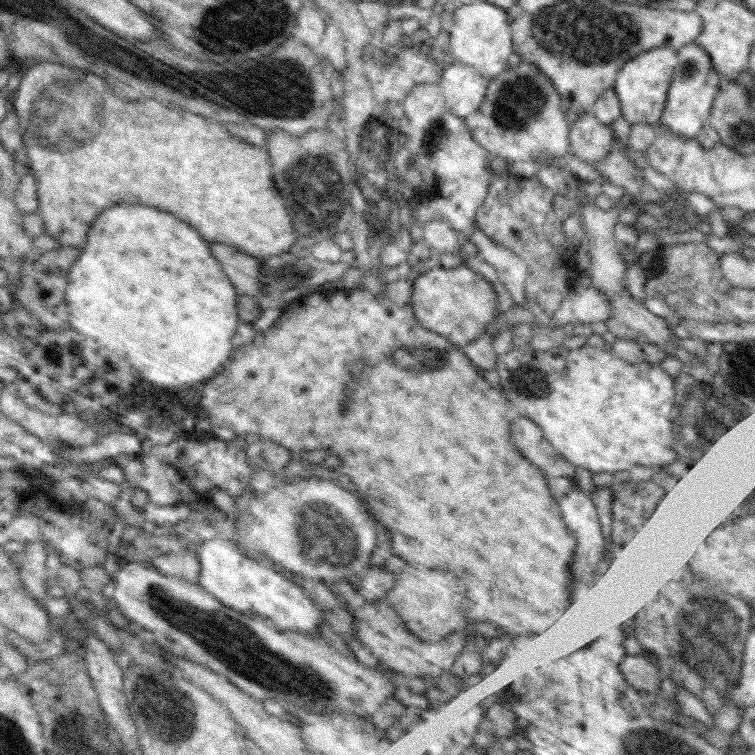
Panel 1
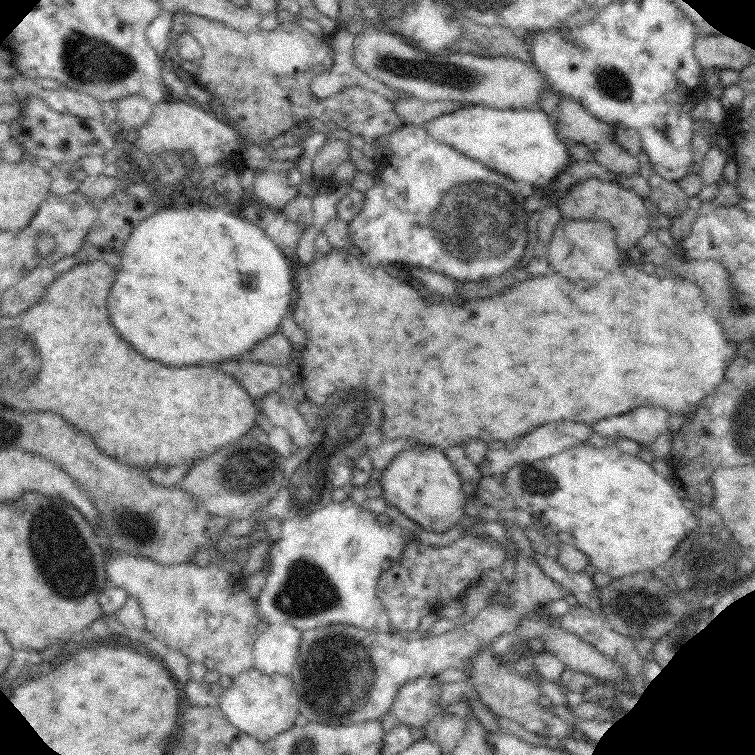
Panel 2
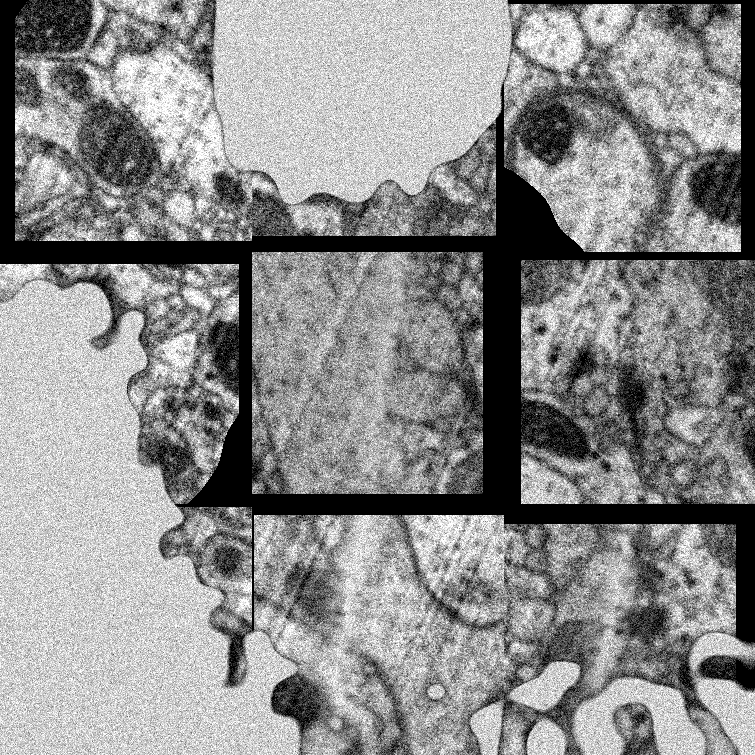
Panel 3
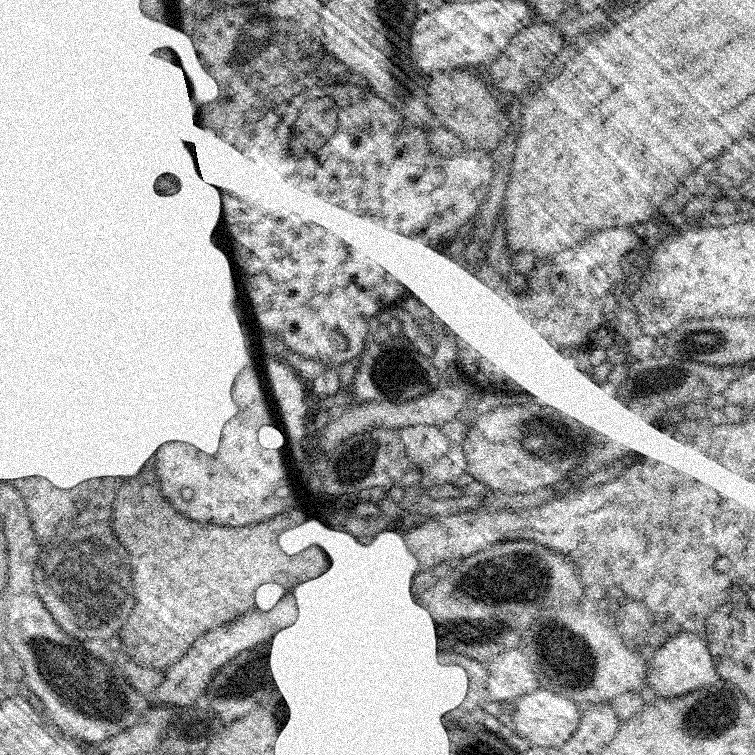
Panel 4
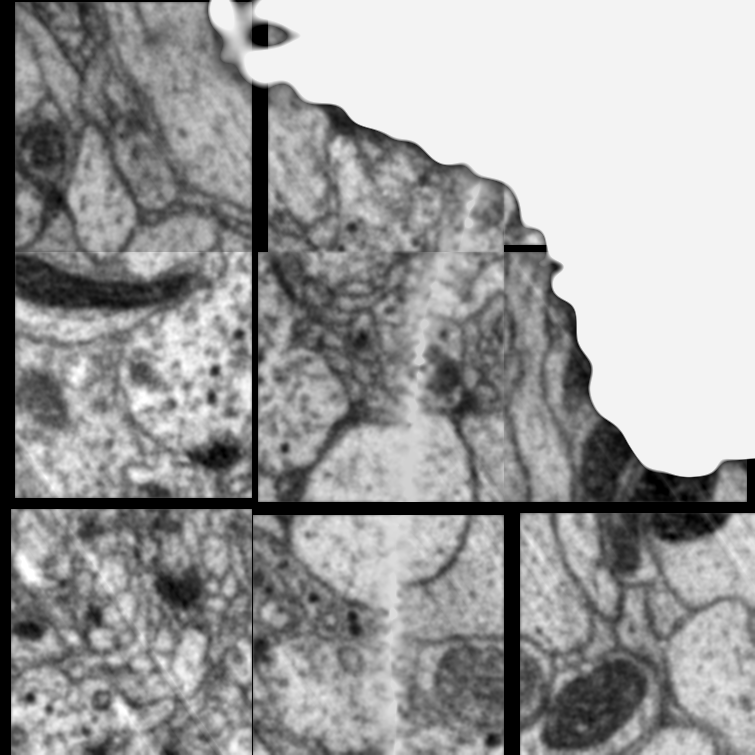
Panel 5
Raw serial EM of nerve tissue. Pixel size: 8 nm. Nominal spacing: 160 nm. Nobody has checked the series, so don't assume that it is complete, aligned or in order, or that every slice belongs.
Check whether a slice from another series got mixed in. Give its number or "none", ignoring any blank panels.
none

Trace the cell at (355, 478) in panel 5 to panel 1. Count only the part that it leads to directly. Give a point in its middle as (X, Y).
(146, 288)

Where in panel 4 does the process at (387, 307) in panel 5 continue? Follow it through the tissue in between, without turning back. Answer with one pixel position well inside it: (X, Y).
(439, 405)

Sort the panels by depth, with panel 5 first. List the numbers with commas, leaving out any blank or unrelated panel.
5, 4, 3, 2, 1

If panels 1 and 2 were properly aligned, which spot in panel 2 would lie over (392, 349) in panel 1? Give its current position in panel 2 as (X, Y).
(397, 406)

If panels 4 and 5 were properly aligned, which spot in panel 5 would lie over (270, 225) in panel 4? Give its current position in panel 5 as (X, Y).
(210, 427)

